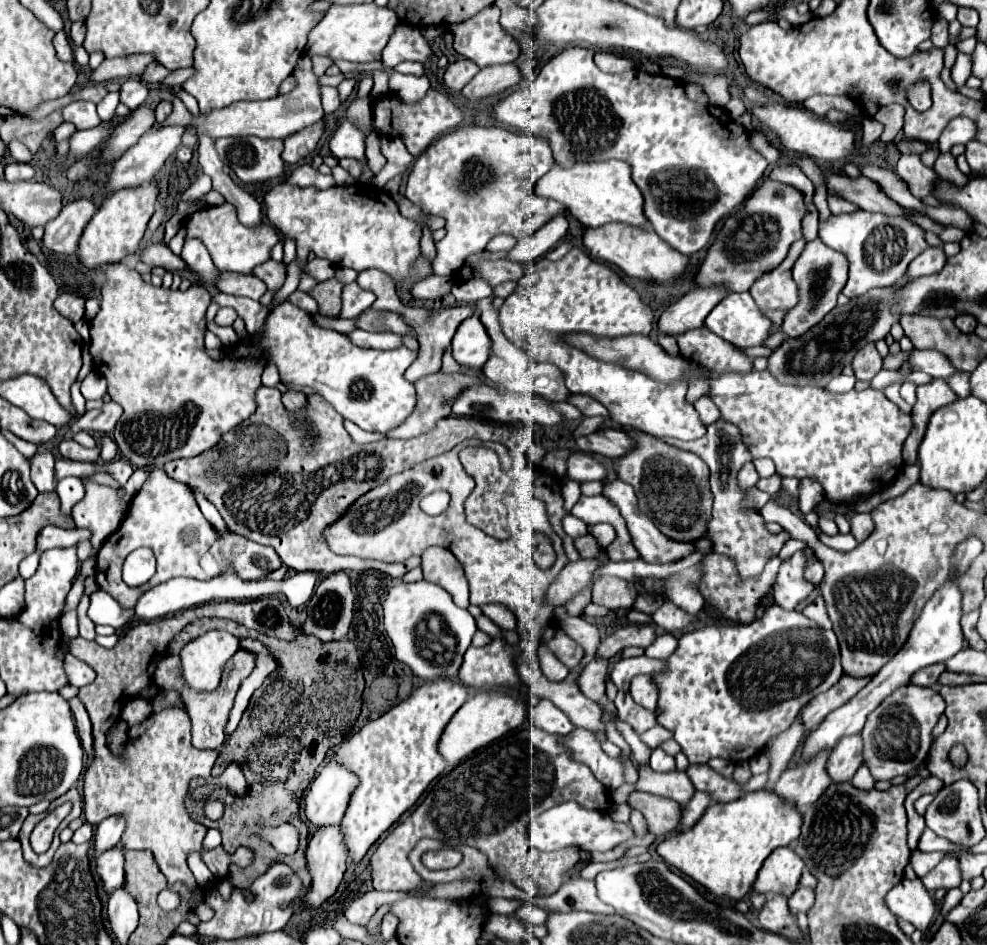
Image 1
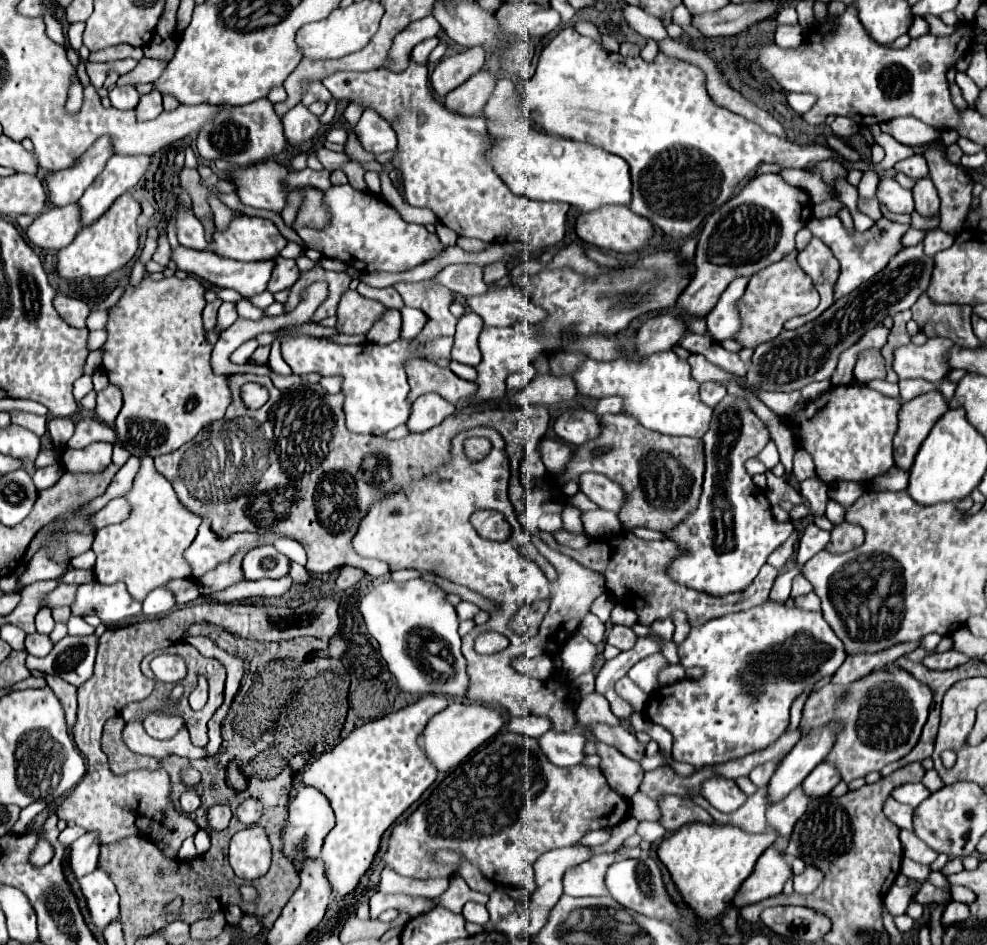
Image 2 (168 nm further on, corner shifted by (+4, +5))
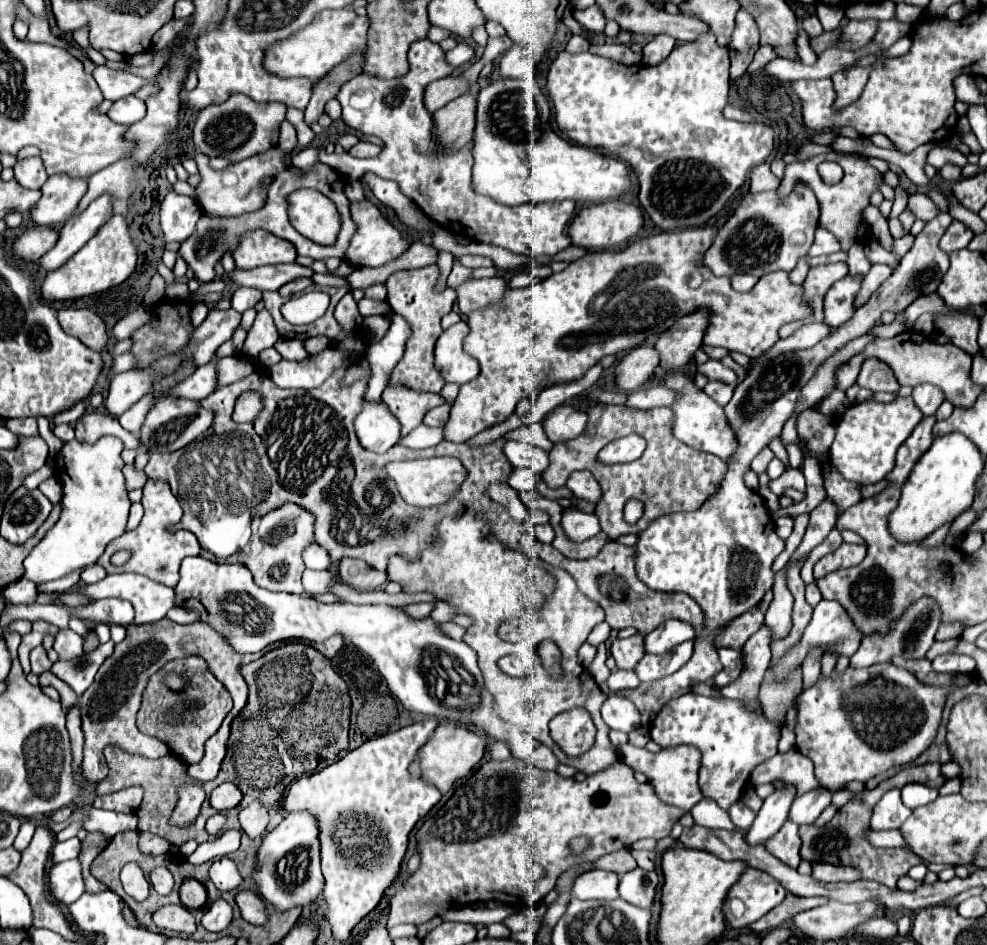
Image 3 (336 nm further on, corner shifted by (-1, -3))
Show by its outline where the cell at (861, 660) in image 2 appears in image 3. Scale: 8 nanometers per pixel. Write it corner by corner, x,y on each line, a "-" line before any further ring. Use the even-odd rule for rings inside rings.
919,599
915,605
911,605
905,615
893,625
891,633
887,637
877,637
877,635
869,635
861,641
859,651
851,657
851,667
853,669
863,669
863,667
871,667
871,665
879,665
879,663
889,663
893,657
907,657
907,659
923,659
925,653
931,649
931,645
935,643
935,633
937,627
941,625
941,613
935,605
935,601
929,599

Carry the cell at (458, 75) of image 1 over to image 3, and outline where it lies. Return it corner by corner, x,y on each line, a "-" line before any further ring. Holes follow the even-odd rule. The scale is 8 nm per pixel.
447,75
427,85
425,89
425,107
433,113
439,107
447,105
451,99
469,91
469,81
463,75

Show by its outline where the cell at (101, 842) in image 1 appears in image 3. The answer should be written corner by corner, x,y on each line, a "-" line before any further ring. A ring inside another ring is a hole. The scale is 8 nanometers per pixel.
75,857
71,861
63,861
55,865
49,875
49,885
55,901
65,905
71,905
73,901
77,901
85,891
81,861

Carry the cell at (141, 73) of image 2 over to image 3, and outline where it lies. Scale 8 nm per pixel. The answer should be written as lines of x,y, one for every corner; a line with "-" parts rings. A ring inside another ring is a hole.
95,67
93,77
97,81
97,85
103,91
103,97
111,101
117,101
121,97
133,95
137,93
141,87
149,85
147,79
131,75
131,73
123,73
123,71
113,71
109,67

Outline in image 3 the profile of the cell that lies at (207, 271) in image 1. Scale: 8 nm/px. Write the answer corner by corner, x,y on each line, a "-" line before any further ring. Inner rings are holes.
169,191
161,203
161,231
165,241
183,243
191,237
201,213
201,205
195,199

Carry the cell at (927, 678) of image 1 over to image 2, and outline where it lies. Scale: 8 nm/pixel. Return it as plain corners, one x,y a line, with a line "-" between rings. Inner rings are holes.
956,649
952,651
946,651
946,653
934,653
934,655
928,655
922,663
930,669
954,669
958,665
964,665
968,661
968,657

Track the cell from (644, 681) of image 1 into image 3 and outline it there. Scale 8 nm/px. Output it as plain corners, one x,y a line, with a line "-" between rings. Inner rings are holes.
685,641
685,643
677,645
671,653
665,653
665,655
645,655
637,663
635,673
637,673
639,681
653,683
653,681
659,681
659,677
669,677
671,673
681,669
691,659
691,655
693,655
693,643

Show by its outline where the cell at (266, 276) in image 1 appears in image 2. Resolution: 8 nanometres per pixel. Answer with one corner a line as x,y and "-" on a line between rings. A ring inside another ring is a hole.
276,257
274,261
276,261
276,265
274,265
274,271
272,271
272,279
268,283
268,291
270,293
284,291
284,289
292,287
296,283
296,279
300,277
300,271
298,271
294,259

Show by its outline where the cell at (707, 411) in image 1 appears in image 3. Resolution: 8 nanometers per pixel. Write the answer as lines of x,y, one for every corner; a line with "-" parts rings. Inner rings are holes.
709,381
703,389
713,401
717,401
721,407
725,407
729,403
729,399
733,397
733,385
727,383
719,383
719,381

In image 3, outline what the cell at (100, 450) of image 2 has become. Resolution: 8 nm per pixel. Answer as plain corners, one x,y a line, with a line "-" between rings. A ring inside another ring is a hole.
101,437
97,443
87,445
79,441
69,441
63,445
63,449
55,457
55,477
63,485
63,499
61,499
61,517
59,521
45,533
45,537
33,547
29,557
25,559
25,579
33,583
45,583
45,581
55,581
61,579
73,571
85,569
89,565
95,565
97,559
103,555
105,547
109,541
119,537
125,531
127,515
131,501
125,491
125,479
123,479
123,461
121,461
121,451
123,443
117,437

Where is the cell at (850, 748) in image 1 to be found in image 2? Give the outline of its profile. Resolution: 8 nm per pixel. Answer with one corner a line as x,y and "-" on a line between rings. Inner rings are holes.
820,763
820,765
802,781
802,791
804,791
806,797
818,799
818,797
826,797
836,783
840,783
838,771
836,771
830,763

